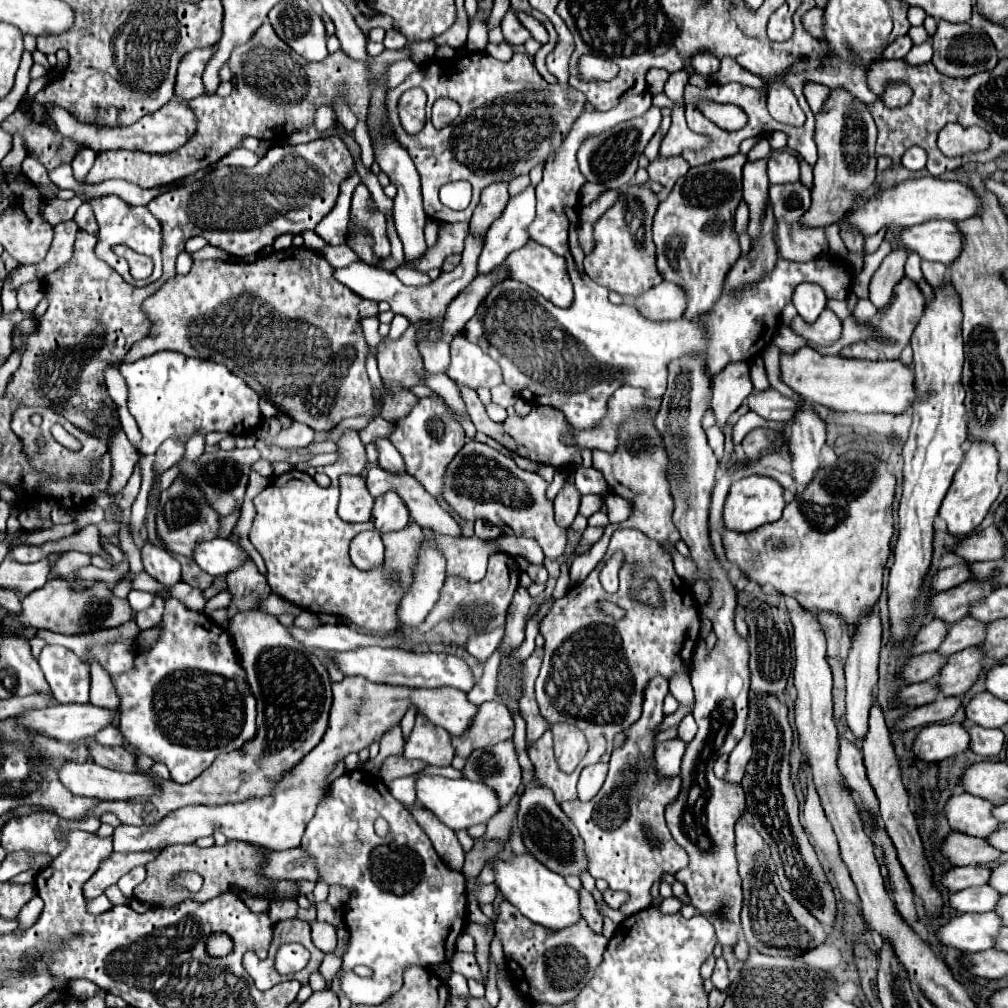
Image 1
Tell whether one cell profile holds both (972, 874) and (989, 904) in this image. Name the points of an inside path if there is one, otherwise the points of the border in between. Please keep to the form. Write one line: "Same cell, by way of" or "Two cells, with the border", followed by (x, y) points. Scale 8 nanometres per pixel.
Two cells, with the border (952, 892), (962, 891), (963, 889), (968, 889), (969, 887), (983, 886), (988, 884)

